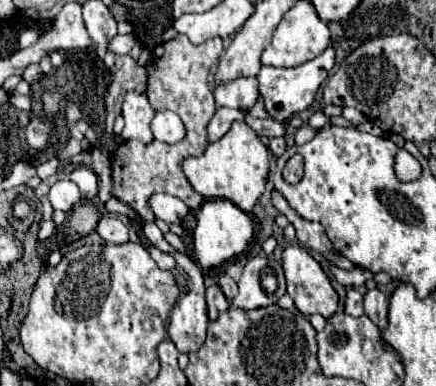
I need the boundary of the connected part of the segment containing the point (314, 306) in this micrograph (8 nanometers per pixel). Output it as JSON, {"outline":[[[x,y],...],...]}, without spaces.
{"outline":[[[287,246],[283,250],[281,256],[281,264],[283,264],[283,272],[285,272],[285,280],[287,280],[287,294],[293,298],[297,310],[303,316],[311,316],[311,314],[321,314],[323,318],[329,318],[331,314],[335,314],[337,310],[337,292],[331,286],[331,280],[327,278],[327,274],[323,272],[321,264],[301,246]]]}

